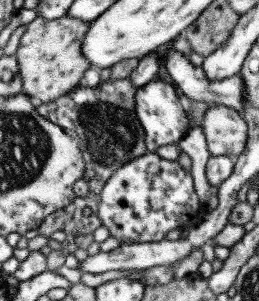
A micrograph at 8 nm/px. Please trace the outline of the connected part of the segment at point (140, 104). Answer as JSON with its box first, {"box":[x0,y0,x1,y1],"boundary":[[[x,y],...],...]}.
{"box":[135,78,192,153],"boundary":[[[159,78],[137,89],[135,111],[146,135],[148,152],[154,153],[156,149],[164,145],[178,144],[186,136],[186,133],[192,128],[192,124],[186,116],[185,109],[178,88]]]}

